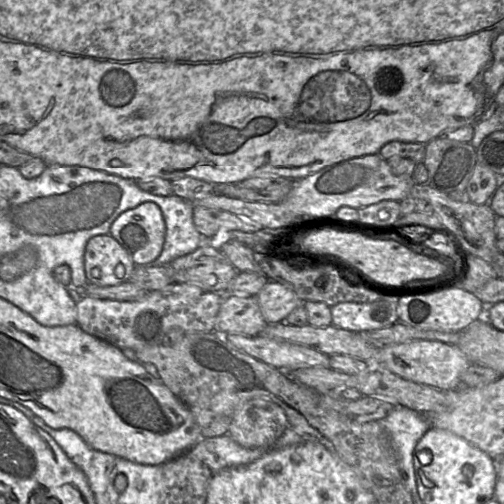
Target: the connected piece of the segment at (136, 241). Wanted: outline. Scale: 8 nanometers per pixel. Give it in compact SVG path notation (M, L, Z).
M151 202L120 214L109 231L137 266L153 264L162 252L166 226L160 208Z

